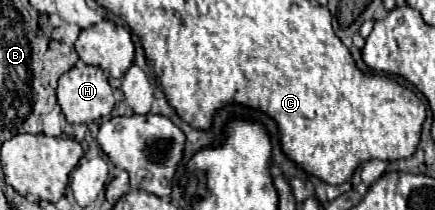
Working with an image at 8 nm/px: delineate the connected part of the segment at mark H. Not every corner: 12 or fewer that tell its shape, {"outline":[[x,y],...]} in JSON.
{"outline":[[81,60],[59,78],[67,122],[89,124],[115,106],[105,72]]}

